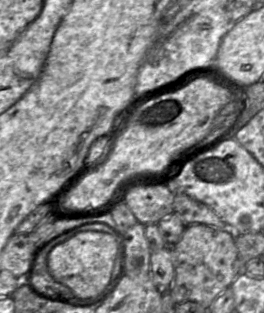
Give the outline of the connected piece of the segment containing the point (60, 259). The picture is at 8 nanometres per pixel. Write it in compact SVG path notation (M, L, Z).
M73 232L57 243L48 254L48 271L52 278L68 287L77 297L90 297L100 293L108 284L118 254L116 234L103 232Z

